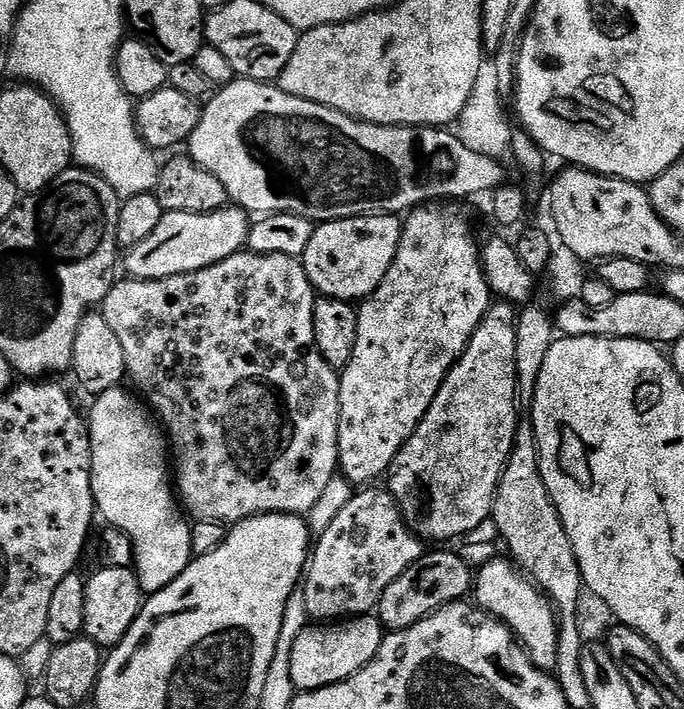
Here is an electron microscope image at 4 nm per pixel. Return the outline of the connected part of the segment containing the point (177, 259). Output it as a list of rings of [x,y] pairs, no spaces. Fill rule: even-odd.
[[[225,206],[206,214],[165,212],[162,222],[142,242],[127,249],[122,268],[134,280],[161,280],[178,274],[190,274],[206,266],[214,266],[235,252],[241,251],[248,242],[249,213],[239,206]]]

